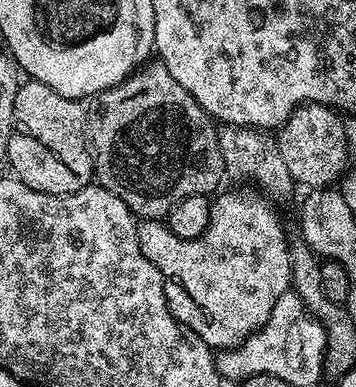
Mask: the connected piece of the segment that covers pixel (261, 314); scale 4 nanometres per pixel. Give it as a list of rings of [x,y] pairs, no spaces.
[[[224,191],[210,202],[209,224],[197,239],[175,237],[161,219],[141,219],[137,224],[139,249],[143,249],[143,257],[147,257],[165,279],[165,296],[171,313],[183,326],[199,333],[210,349],[237,347],[248,335],[264,327],[267,317],[271,317],[271,309],[275,309],[275,301],[290,290],[293,282],[293,262],[289,256],[291,243],[288,238],[285,240],[280,213],[264,199],[264,194]]]

